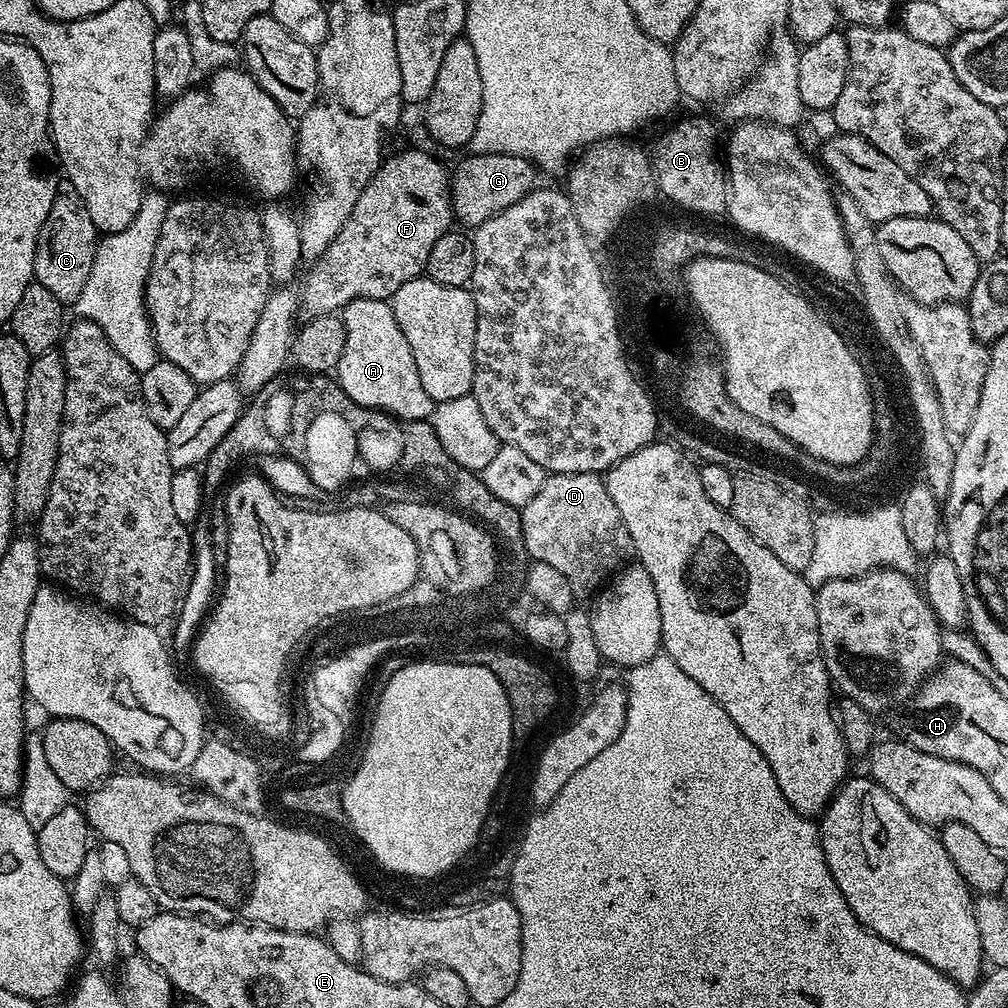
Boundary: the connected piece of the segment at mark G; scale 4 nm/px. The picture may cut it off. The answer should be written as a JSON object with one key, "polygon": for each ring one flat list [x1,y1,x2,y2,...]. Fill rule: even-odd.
{"polygon":[[468,154,450,174,453,219,464,228,475,228,521,200,535,187,535,165,521,156]]}

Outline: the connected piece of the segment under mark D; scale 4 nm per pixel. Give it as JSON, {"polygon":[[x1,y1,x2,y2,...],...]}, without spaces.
{"polygon":[[594,472,545,475,542,490,524,505,520,517,527,555,560,571,562,578,570,582,573,597,595,593,633,559,630,530,626,530,614,498,610,498,603,475]]}

